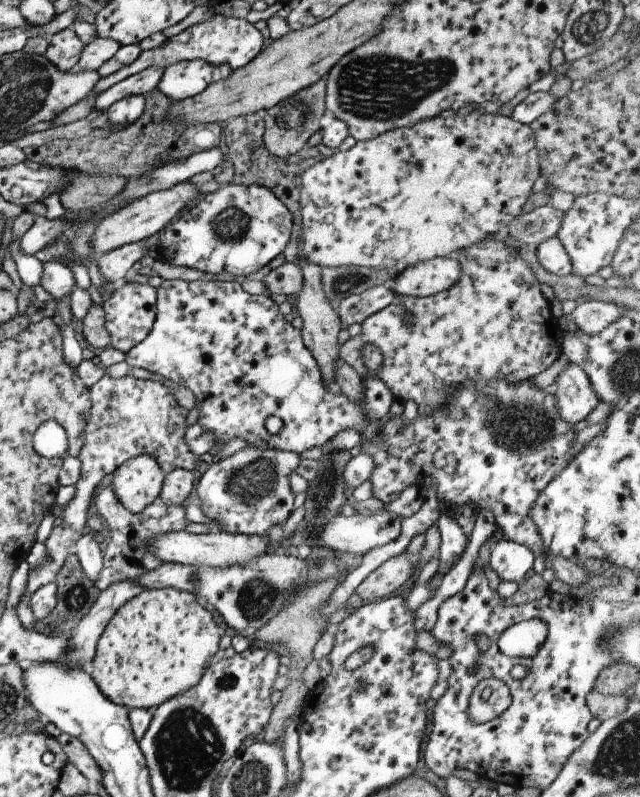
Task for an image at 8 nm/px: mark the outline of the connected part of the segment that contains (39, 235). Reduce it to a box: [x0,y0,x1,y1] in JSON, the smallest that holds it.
[19,214,69,255]

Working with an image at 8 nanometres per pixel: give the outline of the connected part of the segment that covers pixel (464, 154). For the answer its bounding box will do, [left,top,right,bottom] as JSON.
[299,111,539,274]

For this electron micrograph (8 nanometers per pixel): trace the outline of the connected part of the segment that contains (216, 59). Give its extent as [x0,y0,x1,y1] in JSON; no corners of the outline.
[87,13,263,98]

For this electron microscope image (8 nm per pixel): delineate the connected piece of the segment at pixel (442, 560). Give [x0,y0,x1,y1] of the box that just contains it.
[425,515,467,591]

